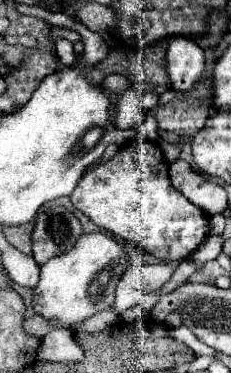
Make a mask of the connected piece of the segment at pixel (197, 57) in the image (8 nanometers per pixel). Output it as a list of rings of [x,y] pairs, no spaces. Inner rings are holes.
[[[174,37],[168,43],[166,61],[170,81],[180,91],[188,91],[206,79],[204,51],[192,39]]]

